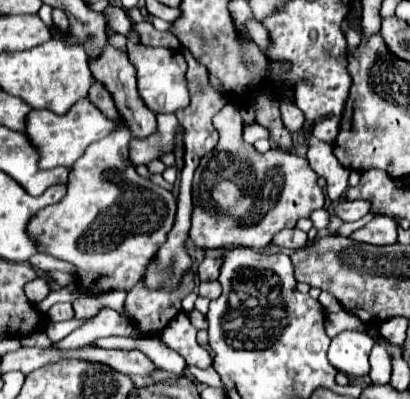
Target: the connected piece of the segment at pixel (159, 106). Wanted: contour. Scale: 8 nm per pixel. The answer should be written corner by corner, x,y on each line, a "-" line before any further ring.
129,17
131,31
127,37
127,53
129,61
137,69
137,91
143,103
155,113
175,113
177,109
183,109
189,105
189,89
187,89
187,61
181,51
167,49
167,47
145,47
139,41
139,33
135,31
135,21

